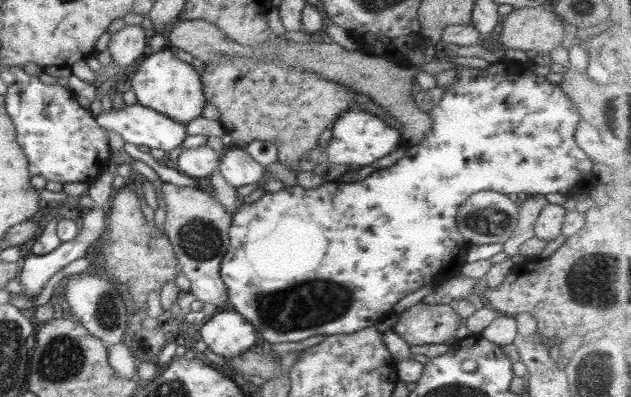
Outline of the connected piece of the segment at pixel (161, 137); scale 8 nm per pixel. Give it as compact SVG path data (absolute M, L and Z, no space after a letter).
M139 103L130 106L125 105L122 109L112 108L109 113L103 111L97 115L96 121L101 128L113 130L113 132L120 134L121 138L128 144L148 146L151 149L159 148L165 152L181 147L186 137L185 132L187 132L185 123L173 120L152 108L145 108L145 105Z

